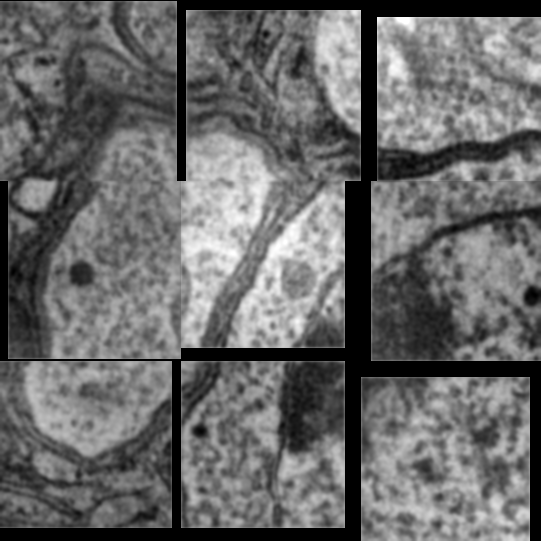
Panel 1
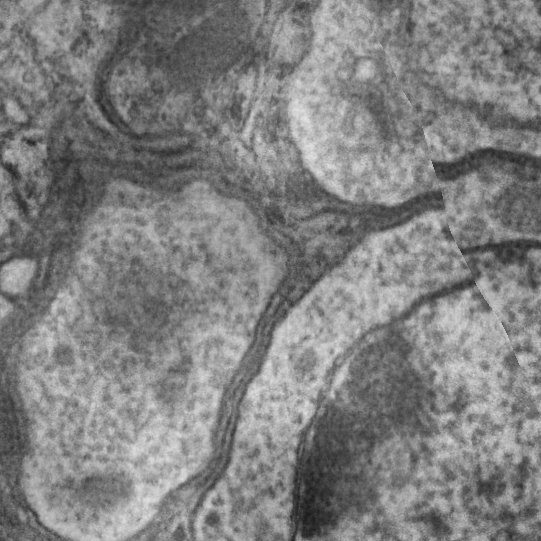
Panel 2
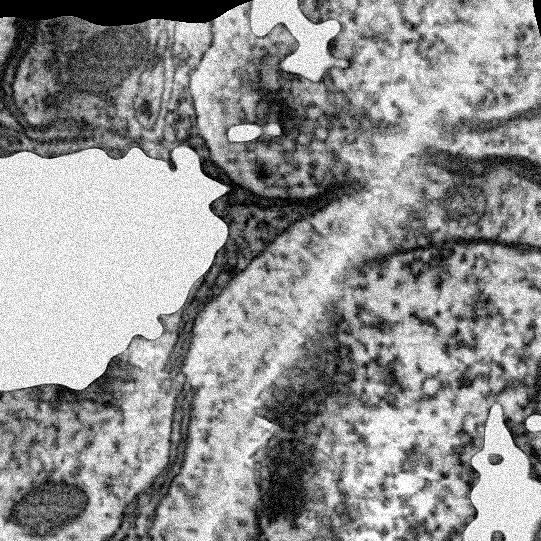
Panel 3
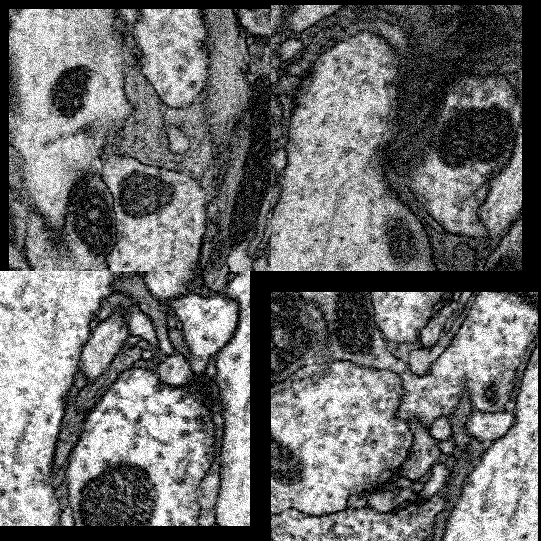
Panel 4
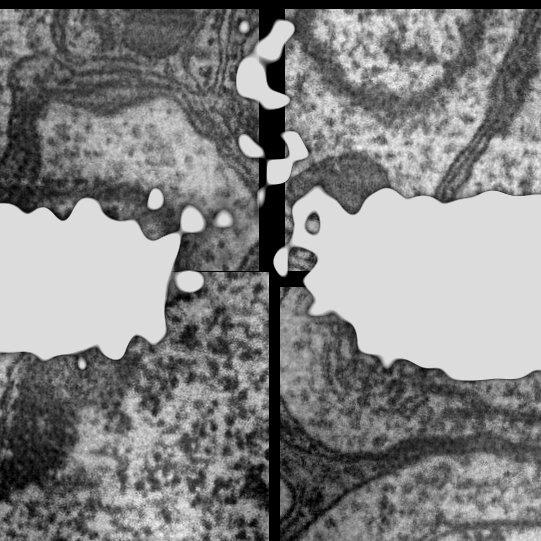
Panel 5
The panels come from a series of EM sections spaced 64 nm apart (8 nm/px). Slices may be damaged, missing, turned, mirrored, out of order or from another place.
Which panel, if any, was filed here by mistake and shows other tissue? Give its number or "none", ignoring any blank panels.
4

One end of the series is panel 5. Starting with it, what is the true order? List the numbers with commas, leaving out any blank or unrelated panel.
5, 3, 2, 1

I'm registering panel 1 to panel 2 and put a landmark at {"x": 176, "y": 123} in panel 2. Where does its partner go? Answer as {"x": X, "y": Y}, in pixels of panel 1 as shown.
{"x": 199, "y": 57}

